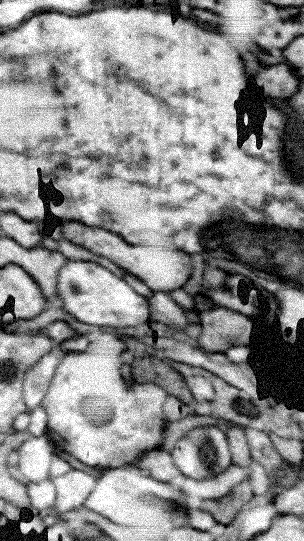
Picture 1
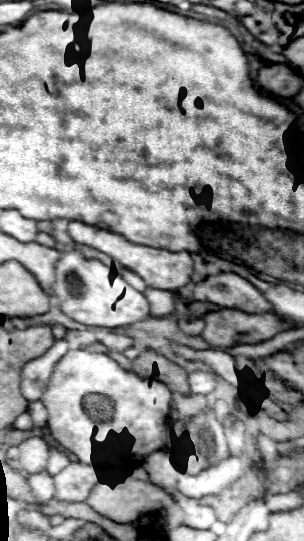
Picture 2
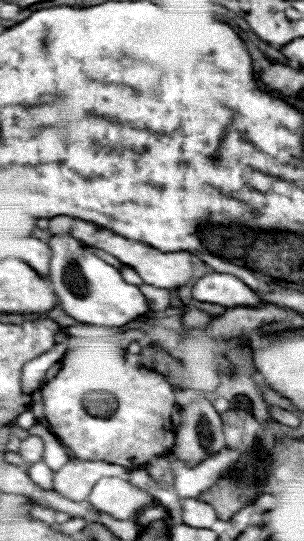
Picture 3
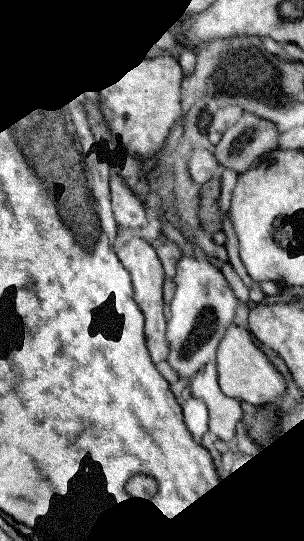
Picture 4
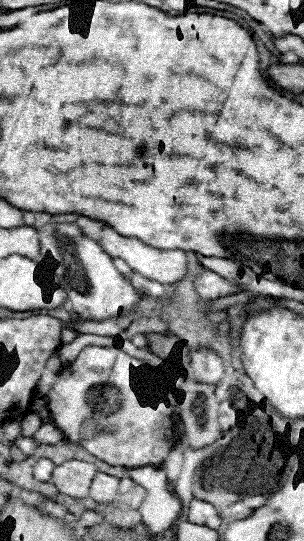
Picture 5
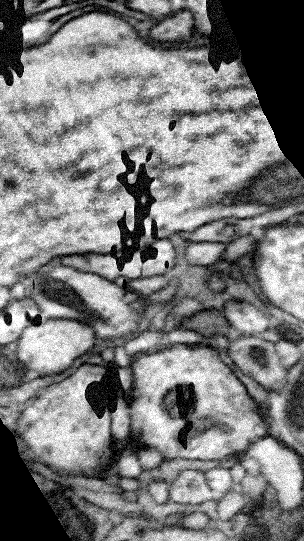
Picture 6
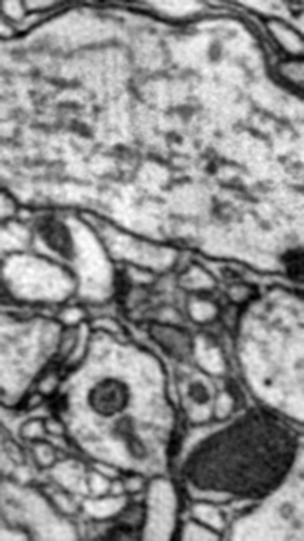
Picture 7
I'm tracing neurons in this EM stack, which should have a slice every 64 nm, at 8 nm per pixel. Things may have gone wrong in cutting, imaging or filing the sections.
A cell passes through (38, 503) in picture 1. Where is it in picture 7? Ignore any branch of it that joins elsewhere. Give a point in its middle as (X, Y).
(44, 455)

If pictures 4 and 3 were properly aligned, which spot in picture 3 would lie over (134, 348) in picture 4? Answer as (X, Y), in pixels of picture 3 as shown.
(101, 210)

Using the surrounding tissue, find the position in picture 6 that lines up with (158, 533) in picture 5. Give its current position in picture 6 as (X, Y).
(293, 492)

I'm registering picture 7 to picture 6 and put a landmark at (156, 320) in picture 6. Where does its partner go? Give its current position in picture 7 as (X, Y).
(130, 315)

